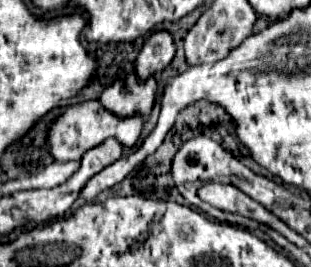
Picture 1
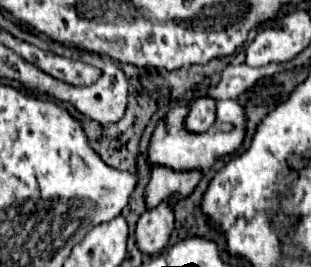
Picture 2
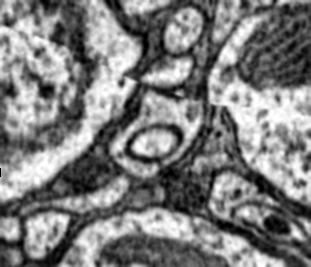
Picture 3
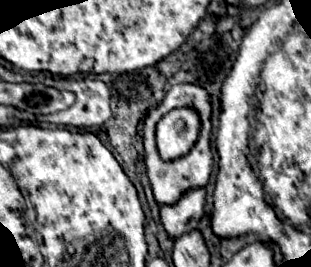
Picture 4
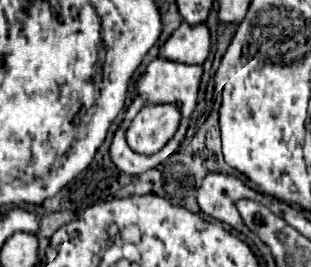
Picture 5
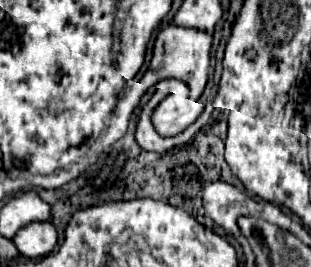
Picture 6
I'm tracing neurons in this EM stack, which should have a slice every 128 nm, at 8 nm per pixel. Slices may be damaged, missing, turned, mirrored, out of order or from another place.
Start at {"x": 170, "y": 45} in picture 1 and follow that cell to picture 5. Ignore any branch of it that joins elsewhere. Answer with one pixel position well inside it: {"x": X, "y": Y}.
{"x": 195, "y": 1}

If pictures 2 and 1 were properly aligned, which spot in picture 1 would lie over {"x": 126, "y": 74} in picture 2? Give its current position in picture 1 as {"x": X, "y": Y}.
{"x": 179, "y": 195}

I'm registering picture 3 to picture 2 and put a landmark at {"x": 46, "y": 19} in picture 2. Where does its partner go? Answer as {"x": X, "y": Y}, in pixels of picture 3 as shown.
{"x": 279, "y": 265}

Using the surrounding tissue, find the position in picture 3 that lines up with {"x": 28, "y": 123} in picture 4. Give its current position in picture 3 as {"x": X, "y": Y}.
{"x": 297, "y": 211}

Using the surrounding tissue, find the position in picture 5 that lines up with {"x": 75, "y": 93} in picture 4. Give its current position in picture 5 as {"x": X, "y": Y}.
{"x": 223, "y": 202}

